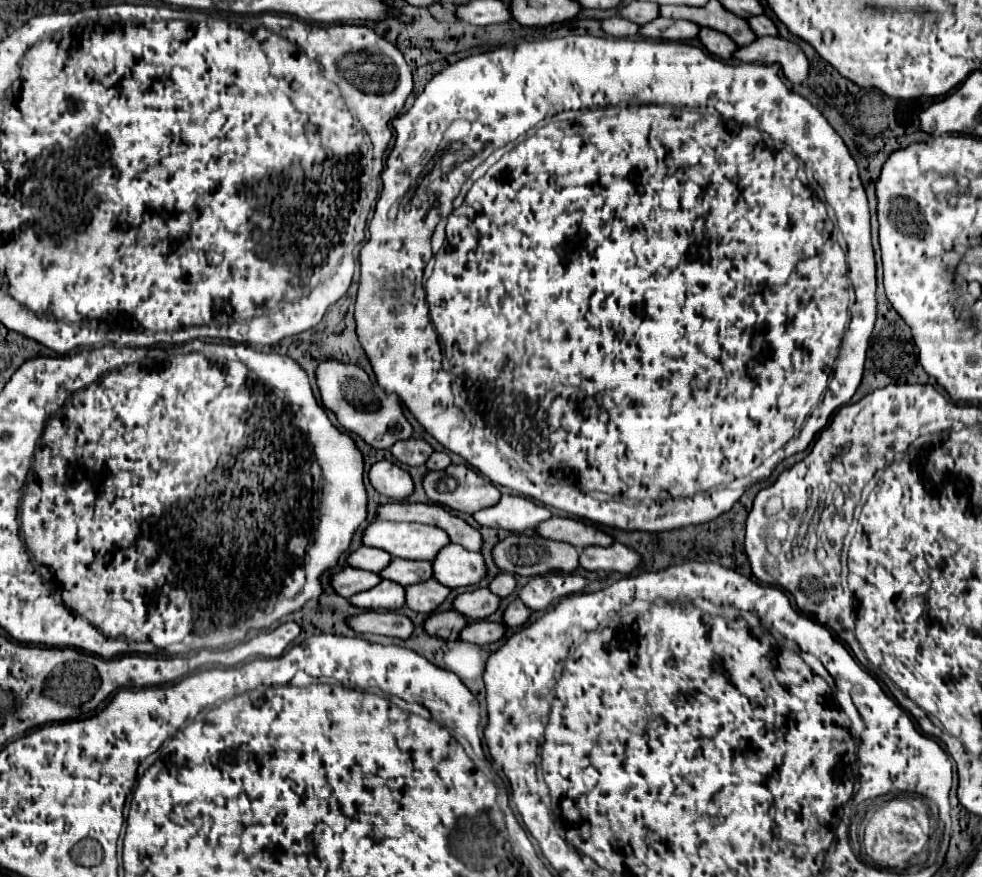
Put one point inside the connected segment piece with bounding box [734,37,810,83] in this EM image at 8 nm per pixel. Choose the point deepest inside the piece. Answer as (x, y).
(787, 54)

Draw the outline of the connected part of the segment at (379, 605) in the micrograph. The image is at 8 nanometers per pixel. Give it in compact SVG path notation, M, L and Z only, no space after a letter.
M384 579L376 587L350 597L350 603L360 609L386 609L386 611L400 609L406 605L404 587L400 587L400 583Z

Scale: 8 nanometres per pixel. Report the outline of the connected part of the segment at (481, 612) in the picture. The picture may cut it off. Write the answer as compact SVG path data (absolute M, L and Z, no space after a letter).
M476 589L462 593L454 599L454 609L460 611L468 621L480 621L490 617L500 607L500 597L488 589Z

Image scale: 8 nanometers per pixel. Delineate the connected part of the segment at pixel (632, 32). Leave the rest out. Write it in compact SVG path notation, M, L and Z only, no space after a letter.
M616 15L610 19L604 19L602 29L610 35L610 37L636 37L640 31L640 25Z

